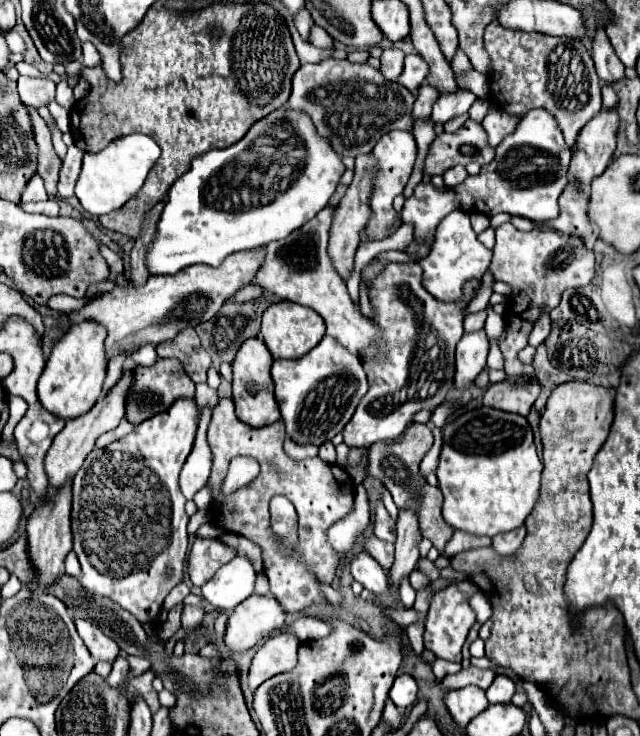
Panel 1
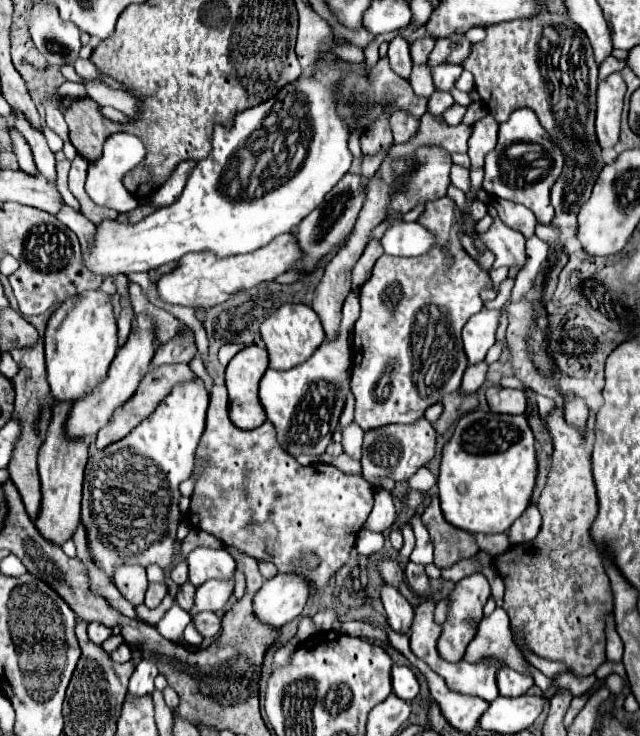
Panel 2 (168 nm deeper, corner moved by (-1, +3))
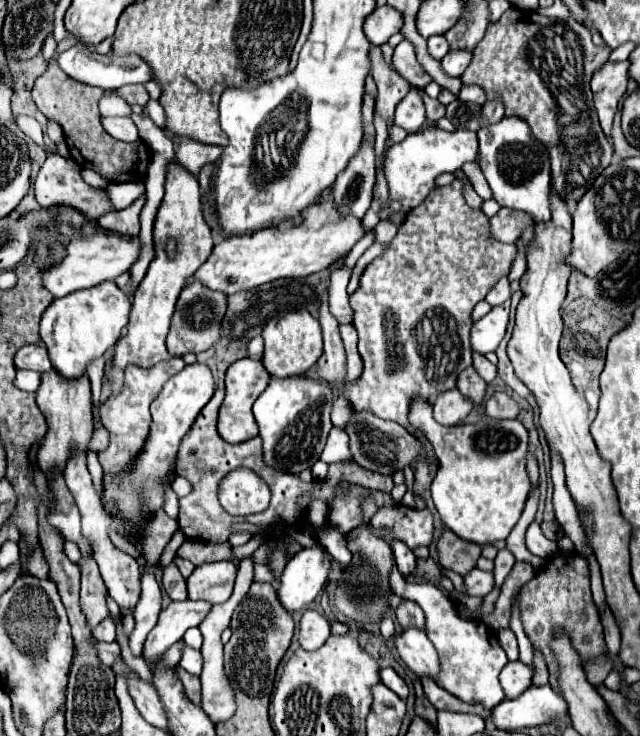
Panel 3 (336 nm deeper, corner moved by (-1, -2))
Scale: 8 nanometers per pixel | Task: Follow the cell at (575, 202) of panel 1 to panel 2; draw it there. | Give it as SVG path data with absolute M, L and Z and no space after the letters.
M542 12L534 18L524 18L516 22L500 22L496 26L488 26L488 34L482 42L474 44L472 54L464 60L464 70L474 74L474 88L480 94L482 102L486 104L488 112L498 120L504 122L514 110L518 108L532 108L542 124L542 128L554 138L558 148L564 154L564 170L556 184L552 186L552 206L556 216L552 224L538 224L536 236L548 242L550 246L564 246L556 228L576 228L576 214L580 206L590 198L592 186L604 168L602 148L598 146L596 132L594 132L594 116L596 116L596 86L598 86L598 64L594 60L594 50L590 40L576 26L568 16Z

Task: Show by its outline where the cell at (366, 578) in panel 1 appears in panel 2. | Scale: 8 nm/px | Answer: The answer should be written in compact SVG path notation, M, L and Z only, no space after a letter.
M384 584L382 604L386 608L390 628L394 632L400 632L400 634L410 634L410 626L412 626L412 620L414 620L414 608L408 604L408 600L402 598L400 592L394 586Z

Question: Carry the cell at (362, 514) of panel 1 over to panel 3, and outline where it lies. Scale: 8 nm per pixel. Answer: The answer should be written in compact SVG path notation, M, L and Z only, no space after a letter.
M396 565L390 571L390 589L396 595L412 599L422 607L426 615L426 635L432 641L440 659L440 671L436 675L438 683L442 683L448 693L464 703L482 705L484 709L492 709L494 705L498 705L504 699L498 675L508 663L508 657L500 647L496 635L482 621L466 621L456 617L454 603L436 585L404 581Z

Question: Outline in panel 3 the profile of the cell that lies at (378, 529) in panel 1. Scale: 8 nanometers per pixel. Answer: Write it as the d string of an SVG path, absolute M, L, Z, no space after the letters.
M392 541L390 547L392 547L392 551L394 551L394 559L396 559L396 565L398 565L400 573L402 573L404 577L408 577L408 575L412 573L414 565L416 565L416 557L414 557L412 549L410 549L408 545L404 545L402 541Z

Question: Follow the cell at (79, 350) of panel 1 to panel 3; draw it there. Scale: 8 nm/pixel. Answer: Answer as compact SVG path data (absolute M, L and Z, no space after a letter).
M114 281L100 283L86 291L74 291L66 295L66 299L54 299L40 321L40 337L46 343L52 369L66 379L82 377L94 359L116 345L122 327L128 323L128 313L130 299Z

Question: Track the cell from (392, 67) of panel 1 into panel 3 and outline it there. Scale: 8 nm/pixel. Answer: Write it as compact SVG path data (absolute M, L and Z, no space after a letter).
M404 39L402 43L398 43L398 47L394 49L394 69L414 87L424 89L432 77L420 67L420 63L416 61L414 55L414 47L408 39Z

